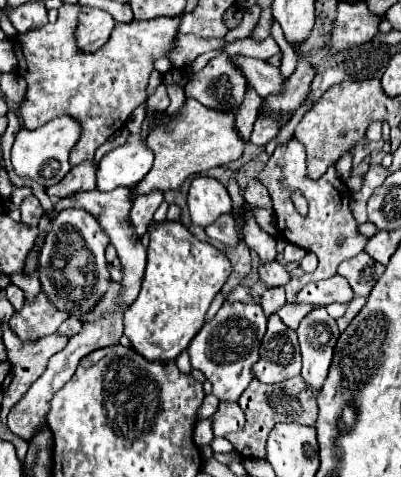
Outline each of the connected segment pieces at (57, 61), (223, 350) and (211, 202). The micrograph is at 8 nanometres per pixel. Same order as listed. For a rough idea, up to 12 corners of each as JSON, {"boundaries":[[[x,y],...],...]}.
{"boundaries":[[[80,5],[16,35],[18,117],[72,117],[94,151],[146,99],[178,17],[118,23],[98,53],[74,41]],[[224,301],[192,339],[194,369],[220,401],[252,381],[266,315]],[[194,177],[188,191],[190,219],[212,225],[232,213],[226,187]]]}

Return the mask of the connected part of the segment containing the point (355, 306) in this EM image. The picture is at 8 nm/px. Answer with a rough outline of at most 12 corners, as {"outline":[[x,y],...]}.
{"outline":[[354,297],[348,311],[338,319],[338,329],[346,329],[350,321],[366,305],[364,297]]}

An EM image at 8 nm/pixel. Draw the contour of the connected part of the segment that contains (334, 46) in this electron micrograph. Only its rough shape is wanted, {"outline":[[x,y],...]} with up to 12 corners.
{"outline":[[340,1],[324,49],[338,53],[370,41],[380,17],[364,1]]}

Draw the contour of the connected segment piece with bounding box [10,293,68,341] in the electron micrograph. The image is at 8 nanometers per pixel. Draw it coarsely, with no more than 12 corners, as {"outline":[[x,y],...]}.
{"outline":[[40,293],[14,313],[16,335],[52,335],[68,313],[58,311]]}

